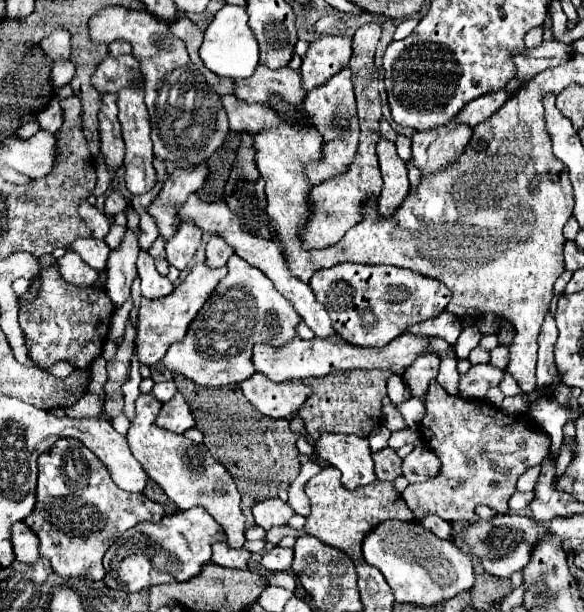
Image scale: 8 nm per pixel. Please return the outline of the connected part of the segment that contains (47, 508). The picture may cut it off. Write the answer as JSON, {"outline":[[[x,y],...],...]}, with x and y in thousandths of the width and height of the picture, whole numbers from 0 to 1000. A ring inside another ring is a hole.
{"outline":[[[101,717],[70,750],[63,822],[43,855],[67,877],[67,904],[84,910],[91,933],[108,943],[176,946],[180,930],[173,913],[197,881],[241,851],[272,855],[283,842],[279,825],[252,815],[245,806],[204,799],[190,786],[183,763],[139,721]]]}

